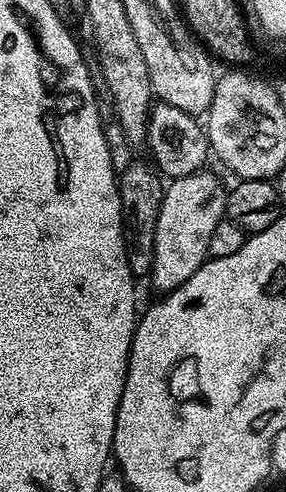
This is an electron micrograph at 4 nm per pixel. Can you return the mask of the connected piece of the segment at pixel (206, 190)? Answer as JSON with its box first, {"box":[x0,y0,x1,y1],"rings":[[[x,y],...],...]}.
{"box":[150,170,228,293],"rings":[[[200,170],[171,180],[166,185],[161,202],[161,210],[157,214],[157,226],[155,227],[155,245],[153,246],[153,262],[151,263],[150,283],[153,282],[160,288],[160,293],[171,292],[177,286],[181,286],[201,265],[209,259],[209,237],[213,234],[217,222],[225,219],[227,211],[228,189],[208,170]]]}

